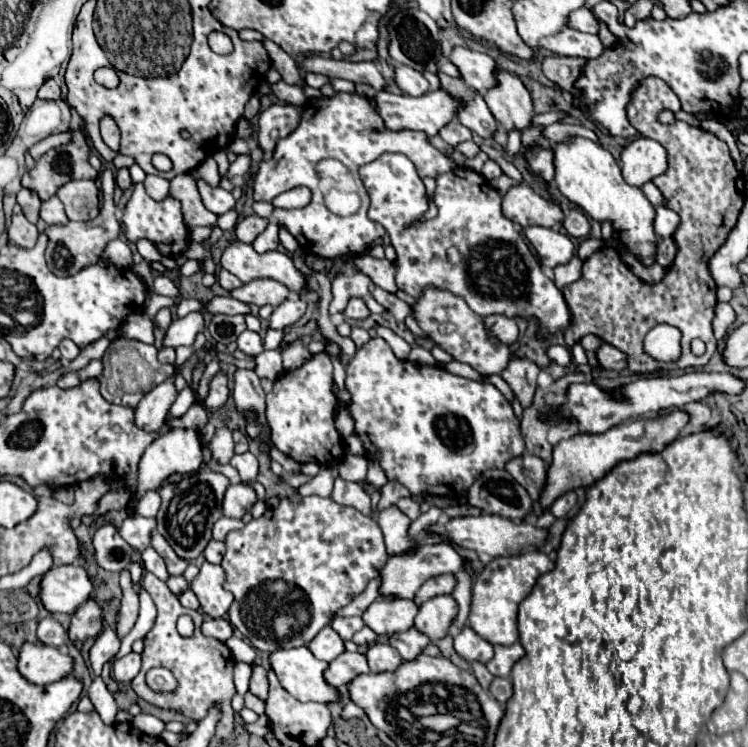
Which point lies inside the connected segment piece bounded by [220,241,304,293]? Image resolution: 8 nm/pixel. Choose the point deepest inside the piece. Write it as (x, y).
(239, 258)

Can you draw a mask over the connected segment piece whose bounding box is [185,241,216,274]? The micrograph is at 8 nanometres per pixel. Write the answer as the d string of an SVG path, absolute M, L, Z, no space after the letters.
M191 241L188 247L188 251L186 251L185 255L188 259L202 261L204 265L203 271L205 273L215 273L216 266L212 260L211 253L202 244Z

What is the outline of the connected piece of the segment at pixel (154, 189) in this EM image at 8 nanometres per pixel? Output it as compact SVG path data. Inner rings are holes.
M148 175L146 181L144 181L144 187L146 187L146 193L152 199L162 201L170 191L170 181L164 179L164 177L158 177L158 175Z

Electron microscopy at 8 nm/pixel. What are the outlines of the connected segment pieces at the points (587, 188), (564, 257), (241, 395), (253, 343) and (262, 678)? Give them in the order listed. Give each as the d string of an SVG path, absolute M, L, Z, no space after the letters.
M570 137L566 143L556 143L554 151L554 167L556 167L556 185L564 197L582 207L596 221L612 221L614 229L620 231L620 239L628 247L628 251L640 259L644 265L654 263L654 249L658 235L652 229L654 207L644 197L640 187L628 185L622 177L622 171L608 149L600 143Z
M534 225L534 227L526 227L524 235L532 243L532 247L544 267L554 269L556 265L568 263L574 255L572 241L568 239L568 235L564 235L560 231Z
M236 369L234 371L234 401L242 415L248 411L256 411L258 421L264 427L264 433L268 435L266 417L264 417L264 391L260 385L258 375L252 369Z
M246 329L242 335L240 335L240 351L244 351L246 355L258 355L262 351L262 339L256 331L250 331Z
M254 665L254 669L252 669L250 693L256 695L258 699L266 701L266 695L268 695L268 677L266 677L266 671L260 665Z

